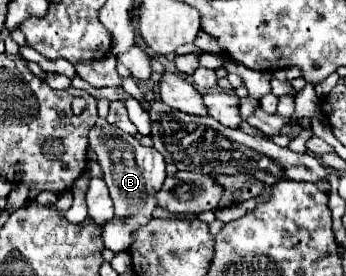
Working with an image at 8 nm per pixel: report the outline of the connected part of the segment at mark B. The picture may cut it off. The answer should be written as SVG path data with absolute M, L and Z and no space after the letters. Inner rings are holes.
M98 119L94 123L94 127L88 133L88 143L90 143L90 149L96 153L96 159L104 171L104 181L110 189L110 197L116 209L114 213L116 219L106 223L102 229L104 247L114 253L128 251L128 247L134 241L132 237L134 229L146 223L152 217L152 211L156 209L154 193L162 187L162 181L166 179L166 173L164 173L166 163L154 147L144 147L134 135L120 131L116 125L110 125L106 119ZM122 217L128 217L128 219L122 221Z

